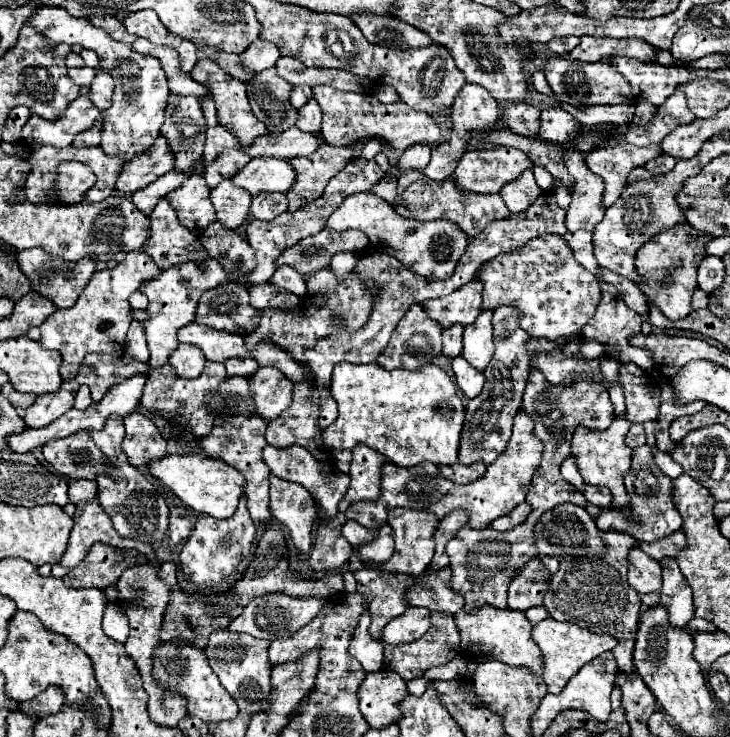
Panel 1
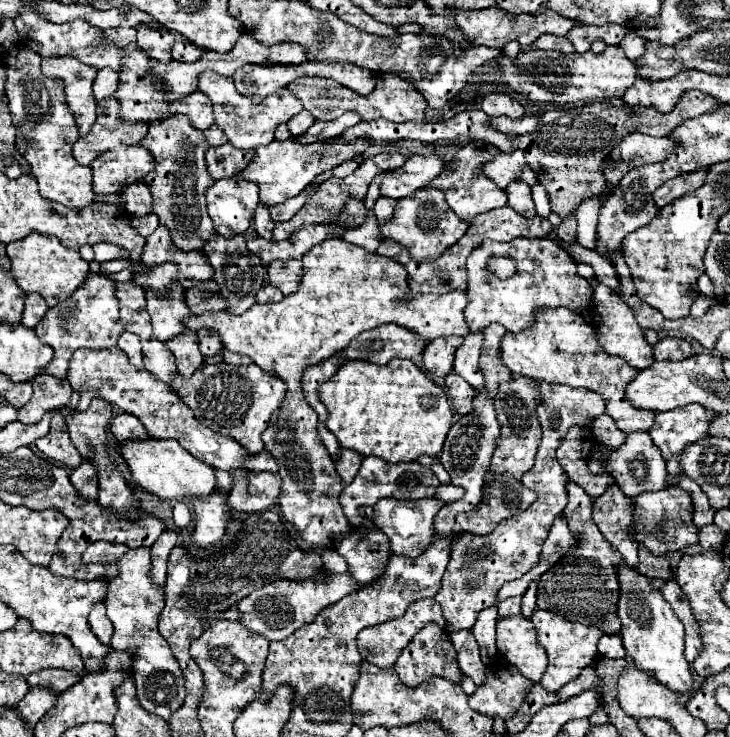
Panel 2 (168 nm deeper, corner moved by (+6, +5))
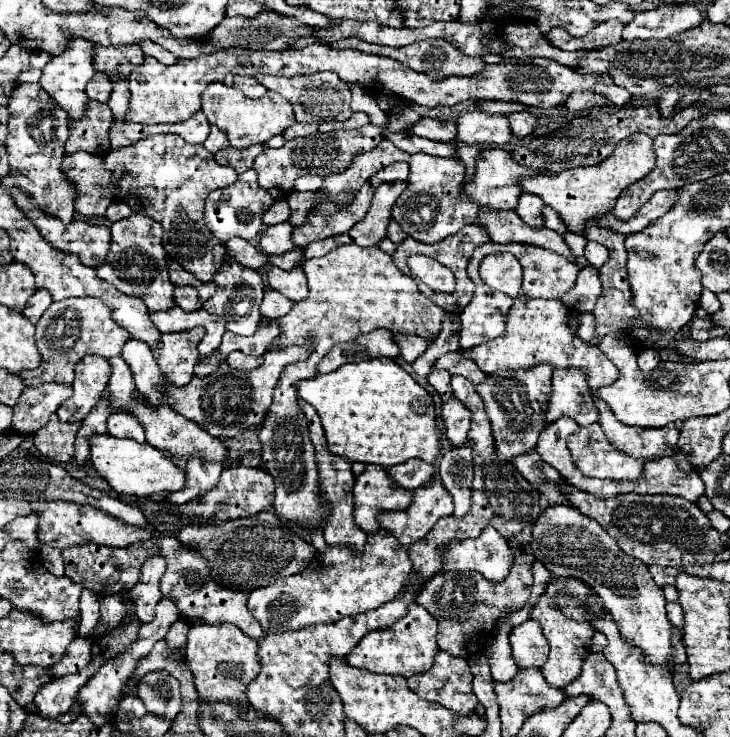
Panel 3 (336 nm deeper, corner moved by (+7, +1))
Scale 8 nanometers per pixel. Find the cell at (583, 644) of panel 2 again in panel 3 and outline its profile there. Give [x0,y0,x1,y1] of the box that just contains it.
[530,596,594,688]

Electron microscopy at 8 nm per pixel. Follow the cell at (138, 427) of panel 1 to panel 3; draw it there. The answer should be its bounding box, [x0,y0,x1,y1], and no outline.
[108,412,144,442]

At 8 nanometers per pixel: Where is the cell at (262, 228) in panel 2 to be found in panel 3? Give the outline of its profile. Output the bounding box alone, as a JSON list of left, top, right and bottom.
[260,222,294,254]

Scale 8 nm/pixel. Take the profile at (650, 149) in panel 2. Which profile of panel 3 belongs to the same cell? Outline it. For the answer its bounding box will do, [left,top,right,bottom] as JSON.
[518,134,656,234]

